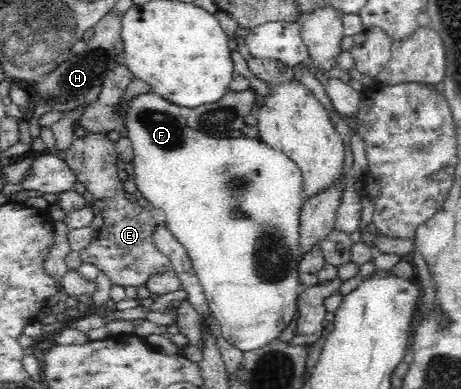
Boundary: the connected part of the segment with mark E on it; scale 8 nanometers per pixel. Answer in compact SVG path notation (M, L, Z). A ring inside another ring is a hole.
M87 133L84 137L76 137L73 144L59 155L70 166L70 169L75 173L79 183L84 184L86 195L91 198L91 202L100 210L100 216L104 220L103 226L96 231L84 249L79 251L79 260L81 262L89 262L93 266L97 266L103 274L107 274L107 278L113 284L119 286L143 286L151 276L167 272L172 268L169 257L165 256L157 248L155 241L155 232L157 222L153 214L149 211L150 207L140 206L136 200L132 200L129 192L123 187L123 182L117 177L117 153L116 142L111 141L107 137L107 133Z

